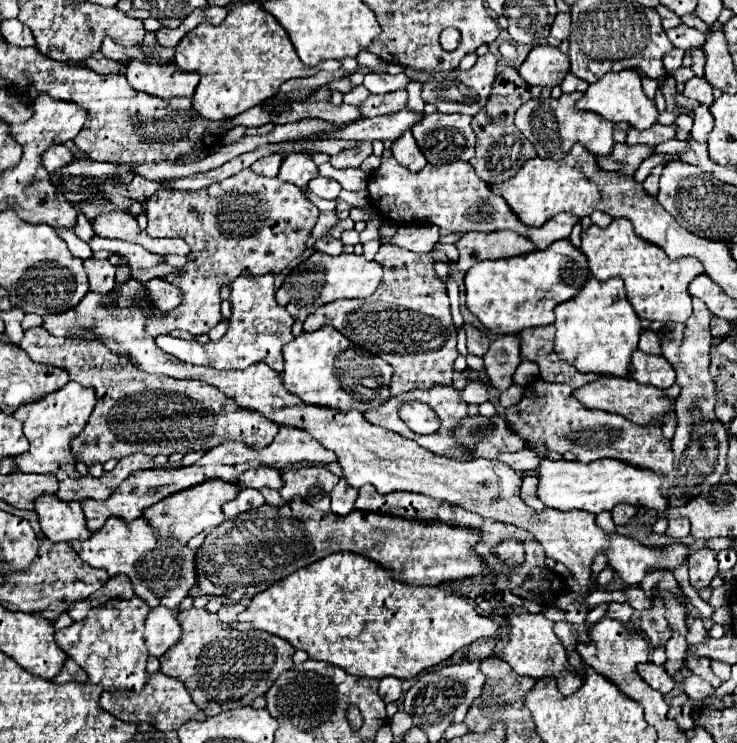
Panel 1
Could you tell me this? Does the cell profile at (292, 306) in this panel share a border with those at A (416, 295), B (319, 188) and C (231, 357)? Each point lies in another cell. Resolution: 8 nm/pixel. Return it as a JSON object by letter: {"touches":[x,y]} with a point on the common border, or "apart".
{"A":{"touches":[353,297]},"B":"apart","C":{"touches":[283,306]}}

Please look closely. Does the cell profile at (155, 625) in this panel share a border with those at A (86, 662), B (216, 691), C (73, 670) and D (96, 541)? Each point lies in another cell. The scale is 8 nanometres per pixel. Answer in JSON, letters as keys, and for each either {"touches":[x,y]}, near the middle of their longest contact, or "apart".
{"A":{"touches":[144,631]},"B":{"touches":[180,636]},"C":"apart","D":{"touches":[165,607]}}

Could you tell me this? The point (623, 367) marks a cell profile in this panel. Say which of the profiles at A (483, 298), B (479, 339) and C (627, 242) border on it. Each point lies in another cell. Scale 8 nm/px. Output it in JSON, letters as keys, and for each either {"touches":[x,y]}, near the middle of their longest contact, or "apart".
{"A":{"touches":[569,300]},"B":"apart","C":{"touches":[624,290]}}

